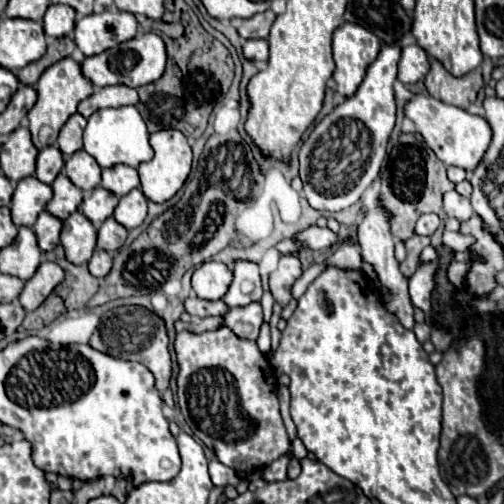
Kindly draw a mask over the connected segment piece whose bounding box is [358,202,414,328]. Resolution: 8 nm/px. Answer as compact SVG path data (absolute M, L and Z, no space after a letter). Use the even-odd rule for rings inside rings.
M378 202L372 210L368 210L364 214L364 218L358 224L358 242L360 242L360 250L362 250L362 260L370 262L378 274L378 280L388 288L388 296L384 296L386 308L398 316L398 320L402 322L402 326L412 328L414 326L414 306L410 302L408 296L408 280L402 276L398 262L394 258L394 240L392 240L392 232L390 232L390 218L392 214Z

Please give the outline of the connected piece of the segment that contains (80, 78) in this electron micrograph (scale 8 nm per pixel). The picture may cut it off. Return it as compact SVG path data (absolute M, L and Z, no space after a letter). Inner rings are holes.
M64 58L62 62L56 62L54 66L50 66L50 70L46 70L46 74L42 74L42 78L36 84L36 92L38 92L38 102L34 104L34 108L28 112L28 120L30 120L30 132L32 132L32 140L34 146L38 150L44 148L44 144L38 140L38 130L42 126L50 126L54 132L58 132L66 120L76 112L78 102L82 102L84 98L92 96L94 86L92 82L82 74L82 66L80 62L74 62L72 58Z

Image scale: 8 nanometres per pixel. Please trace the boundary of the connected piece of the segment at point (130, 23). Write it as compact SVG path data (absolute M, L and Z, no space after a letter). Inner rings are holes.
M100 12L76 20L74 42L84 56L96 56L136 36L138 22L130 12Z

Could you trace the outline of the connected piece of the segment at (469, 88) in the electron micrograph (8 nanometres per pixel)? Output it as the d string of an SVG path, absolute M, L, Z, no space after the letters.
M438 60L430 62L430 72L426 74L426 88L428 92L446 102L446 104L454 104L458 108L466 108L468 104L472 104L476 100L478 90L482 88L484 80L482 74L478 70L472 70L460 78L452 76Z

